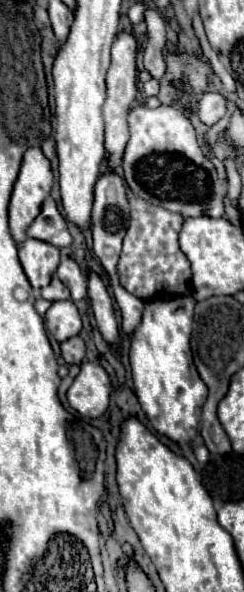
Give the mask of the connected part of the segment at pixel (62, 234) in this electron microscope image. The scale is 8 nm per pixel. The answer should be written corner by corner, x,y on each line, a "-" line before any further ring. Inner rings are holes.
51,196
45,198
41,214
33,220
27,234
31,238
49,242
49,244
53,244
57,248
65,248
65,246
69,246
73,242
73,236
67,230
67,222
61,216
61,212
57,210
57,204
55,204
55,200

